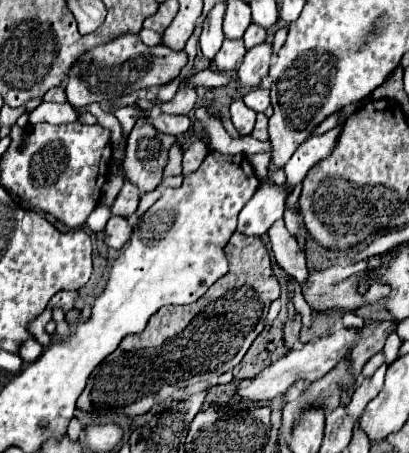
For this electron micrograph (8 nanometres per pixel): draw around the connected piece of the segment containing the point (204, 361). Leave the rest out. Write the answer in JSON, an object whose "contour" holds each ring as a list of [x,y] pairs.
{"contour":[[[234,232],[224,254],[230,264],[228,274],[216,280],[208,288],[208,292],[198,298],[198,302],[190,306],[162,306],[162,310],[158,310],[154,318],[150,318],[142,334],[128,334],[120,342],[118,350],[114,350],[106,360],[102,360],[94,374],[90,374],[86,388],[78,398],[78,408],[92,410],[98,406],[110,406],[124,416],[138,416],[148,412],[152,406],[166,402],[174,392],[184,390],[190,384],[216,382],[220,374],[230,372],[236,364],[240,364],[254,338],[262,332],[268,306],[280,296],[280,284],[276,274],[272,272],[270,254],[260,238]]]}

